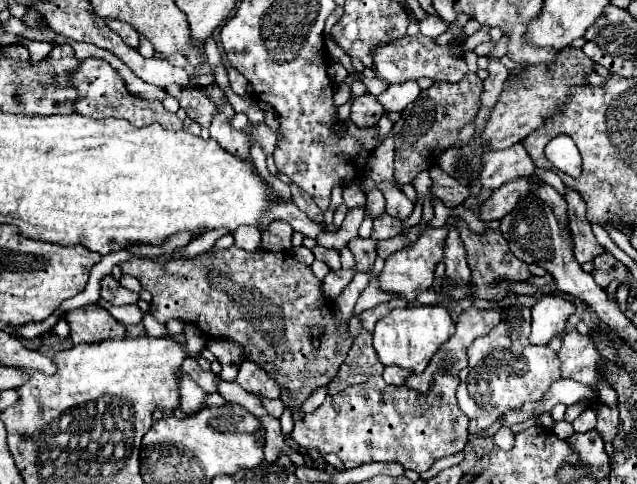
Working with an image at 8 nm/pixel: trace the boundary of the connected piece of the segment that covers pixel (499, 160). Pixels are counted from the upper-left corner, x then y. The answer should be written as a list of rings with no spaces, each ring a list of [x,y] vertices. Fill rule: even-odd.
[[[518,142],[506,150],[490,150],[484,154],[484,166],[480,172],[480,180],[484,188],[496,190],[502,184],[534,174],[534,162],[526,152],[524,144]]]

